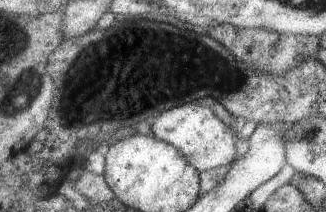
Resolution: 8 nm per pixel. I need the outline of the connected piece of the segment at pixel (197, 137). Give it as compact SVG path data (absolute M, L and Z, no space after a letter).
M195 103L179 105L159 113L159 116L152 120L150 129L155 137L177 147L199 172L227 164L231 166L238 158L232 128L217 116L211 107Z

